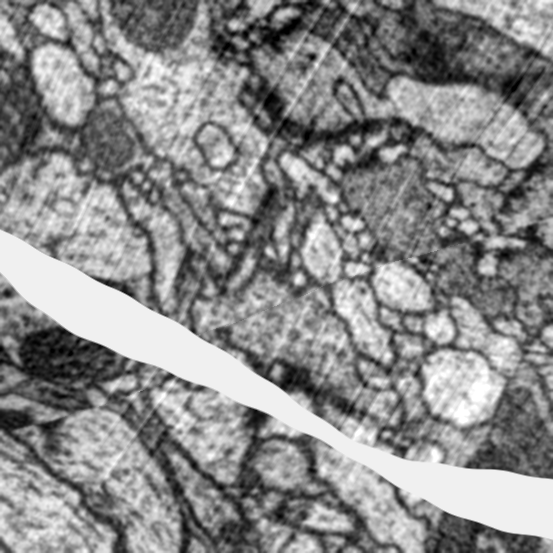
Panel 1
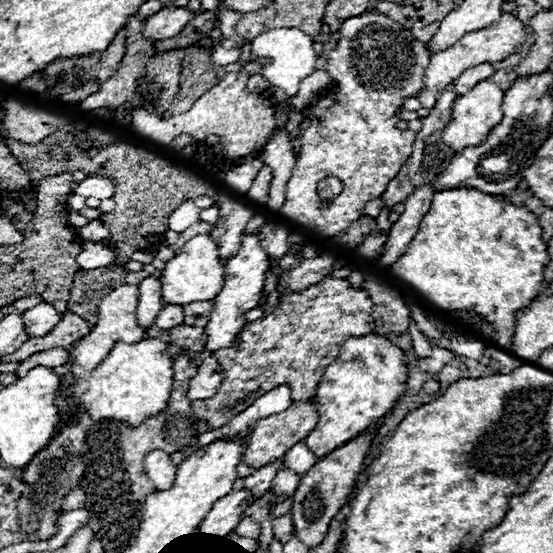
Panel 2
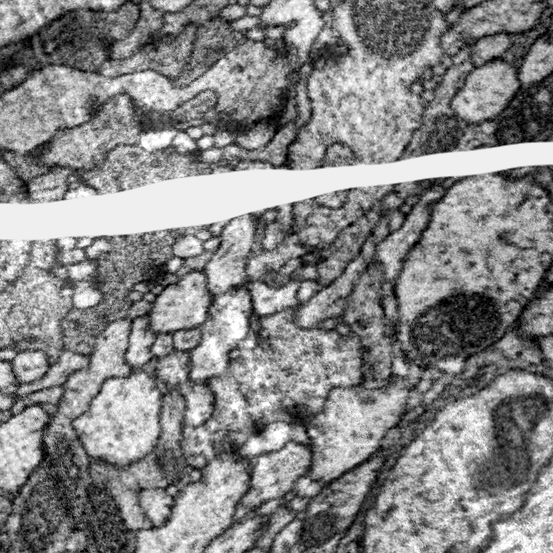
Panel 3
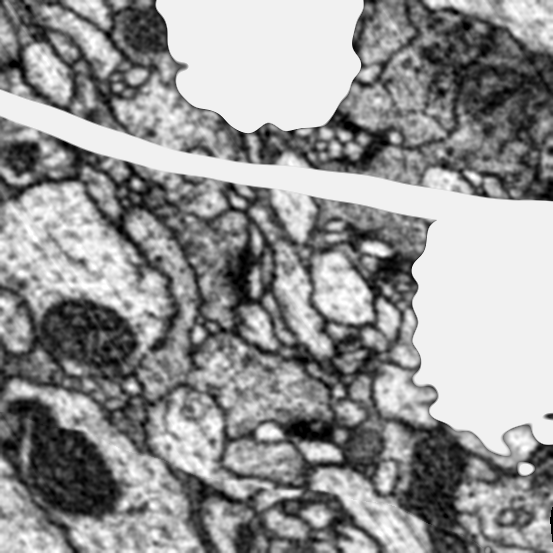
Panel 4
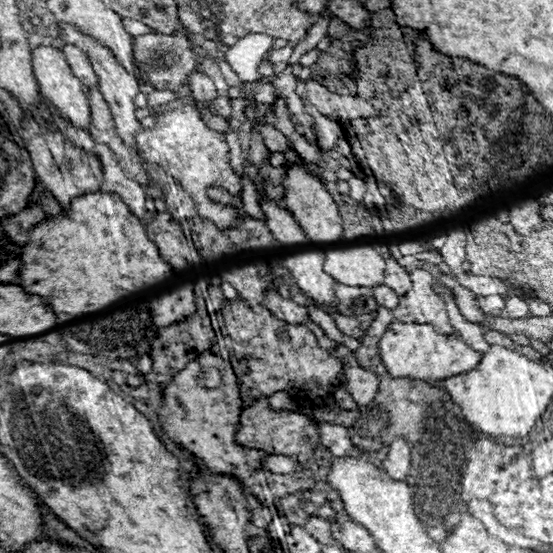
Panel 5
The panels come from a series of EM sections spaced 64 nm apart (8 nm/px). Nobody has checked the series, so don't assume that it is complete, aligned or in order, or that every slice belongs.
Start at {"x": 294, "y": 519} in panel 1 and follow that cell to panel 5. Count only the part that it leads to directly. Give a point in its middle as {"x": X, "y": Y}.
{"x": 352, "y": 537}

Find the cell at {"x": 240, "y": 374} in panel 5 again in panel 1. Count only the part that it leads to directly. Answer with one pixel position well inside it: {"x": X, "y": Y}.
{"x": 295, "y": 318}

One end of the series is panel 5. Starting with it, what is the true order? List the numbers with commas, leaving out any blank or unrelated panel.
5, 4, 2, 3, 1

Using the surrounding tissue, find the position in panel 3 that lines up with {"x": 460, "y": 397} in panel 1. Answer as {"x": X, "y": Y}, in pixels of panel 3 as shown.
{"x": 123, "y": 439}

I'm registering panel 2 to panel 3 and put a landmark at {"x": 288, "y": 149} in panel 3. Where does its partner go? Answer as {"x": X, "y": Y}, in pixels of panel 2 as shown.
{"x": 273, "y": 189}

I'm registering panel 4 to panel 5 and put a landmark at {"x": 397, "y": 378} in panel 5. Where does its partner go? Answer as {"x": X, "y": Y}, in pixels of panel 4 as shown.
{"x": 386, "y": 412}

